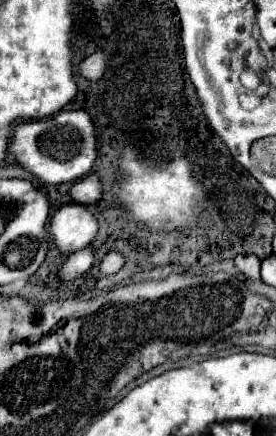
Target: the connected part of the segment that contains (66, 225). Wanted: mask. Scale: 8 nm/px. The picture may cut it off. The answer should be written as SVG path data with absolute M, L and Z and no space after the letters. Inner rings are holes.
M64 205L50 219L50 235L62 255L88 247L96 233L98 221L84 205Z

